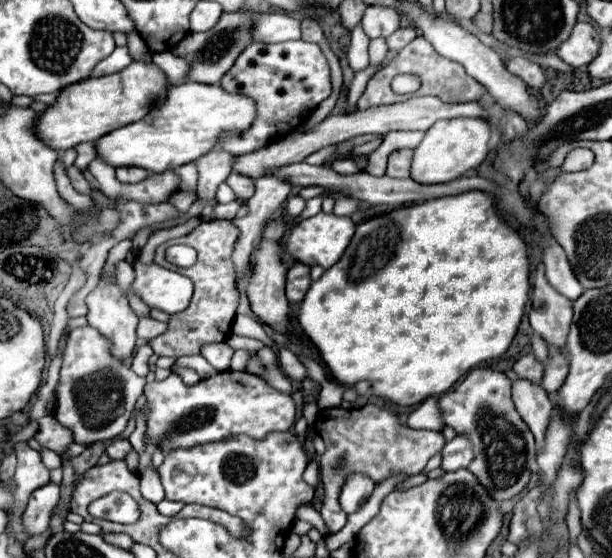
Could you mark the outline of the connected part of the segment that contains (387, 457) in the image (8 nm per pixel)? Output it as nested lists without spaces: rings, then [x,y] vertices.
[[[365,405],[361,409],[345,409],[345,407],[323,409],[317,415],[315,431],[323,437],[327,447],[319,459],[319,465],[321,465],[321,485],[325,491],[321,501],[321,517],[327,525],[329,535],[337,533],[347,521],[347,513],[339,509],[339,501],[337,501],[345,475],[353,471],[361,471],[365,475],[371,475],[375,483],[383,481],[395,471],[417,475],[425,469],[427,461],[435,453],[439,453],[445,445],[445,437],[441,431],[411,429],[399,423],[399,419],[393,413],[385,409],[377,409],[375,405]]]

